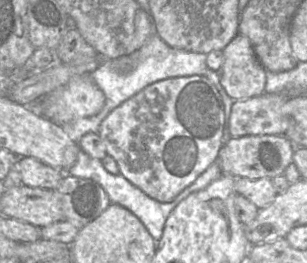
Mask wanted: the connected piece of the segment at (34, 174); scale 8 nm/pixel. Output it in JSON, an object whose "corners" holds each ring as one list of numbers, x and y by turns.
{"corners":[[18,157,16,170,24,185,45,189,56,189,66,174,33,157]]}

